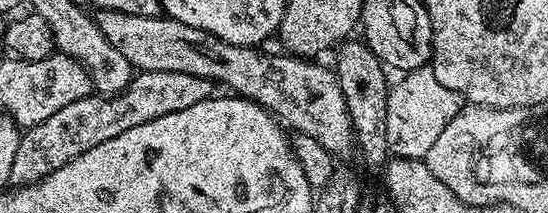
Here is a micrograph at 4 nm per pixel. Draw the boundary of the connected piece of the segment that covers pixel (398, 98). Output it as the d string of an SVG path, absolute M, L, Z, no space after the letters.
M425 66L405 73L398 85L389 89L386 127L390 154L404 159L425 159L437 137L462 110L464 100L445 88L436 78L433 67Z

